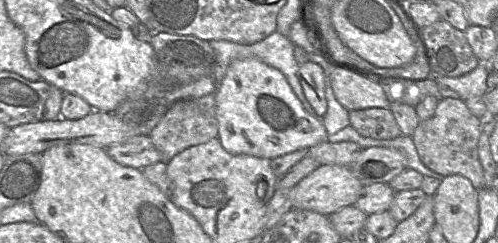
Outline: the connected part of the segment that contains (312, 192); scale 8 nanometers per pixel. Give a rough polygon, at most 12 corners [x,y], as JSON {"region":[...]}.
{"region":[[320,165],[290,189],[293,209],[326,216],[363,188],[349,166]]}

